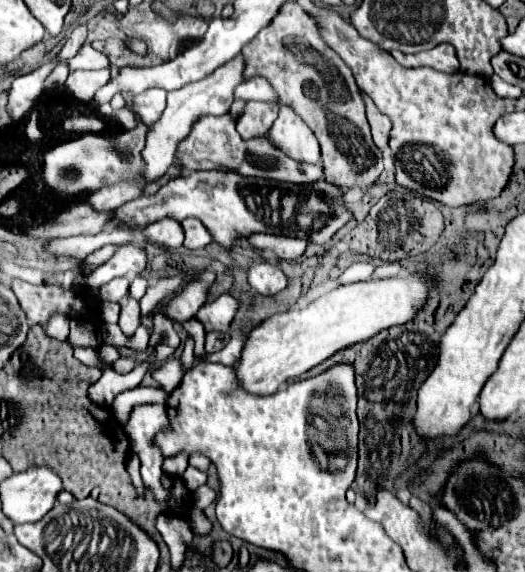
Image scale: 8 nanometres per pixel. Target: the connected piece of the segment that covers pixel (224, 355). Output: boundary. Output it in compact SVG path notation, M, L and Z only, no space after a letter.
M245 326L245 338L239 338L239 342L231 340L223 350L209 354L205 360L207 360L207 362L221 362L221 364L233 366L233 364L239 360L239 356L241 356L241 350L243 350L243 346L245 346L245 342L247 342L247 336L249 336L249 328Z

